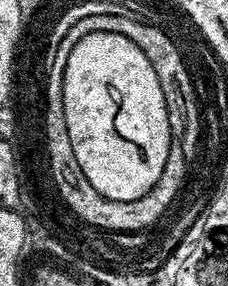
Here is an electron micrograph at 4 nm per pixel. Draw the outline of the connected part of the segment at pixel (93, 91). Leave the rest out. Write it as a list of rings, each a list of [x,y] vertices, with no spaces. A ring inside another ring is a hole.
[[[95,33],[86,35],[86,39],[78,39],[74,51],[70,51],[70,59],[66,59],[62,107],[66,111],[66,127],[70,130],[70,143],[74,147],[74,155],[78,158],[78,167],[82,167],[82,175],[88,180],[88,185],[94,187],[94,191],[98,191],[108,201],[133,201],[146,195],[146,191],[150,191],[150,187],[158,183],[158,175],[162,175],[162,167],[166,167],[168,149],[174,144],[172,128],[166,115],[166,99],[162,95],[162,83],[158,83],[158,75],[154,75],[150,59],[146,59],[146,55],[142,55],[142,51],[138,51],[138,47],[134,47],[134,43],[126,39],[126,35]]]

